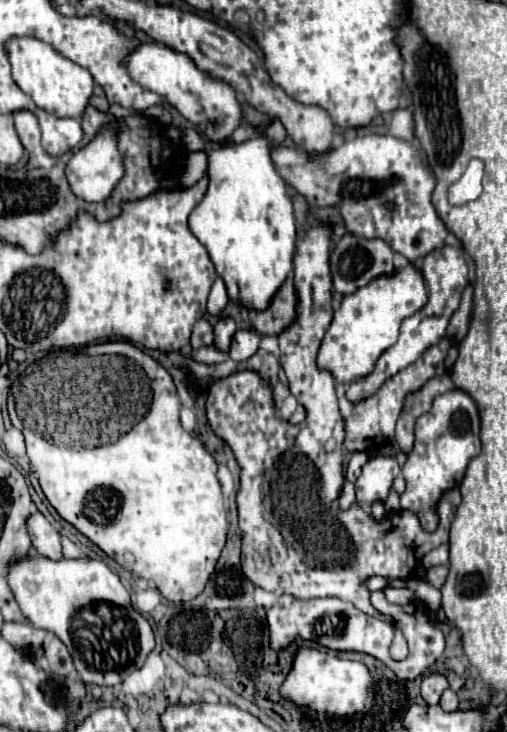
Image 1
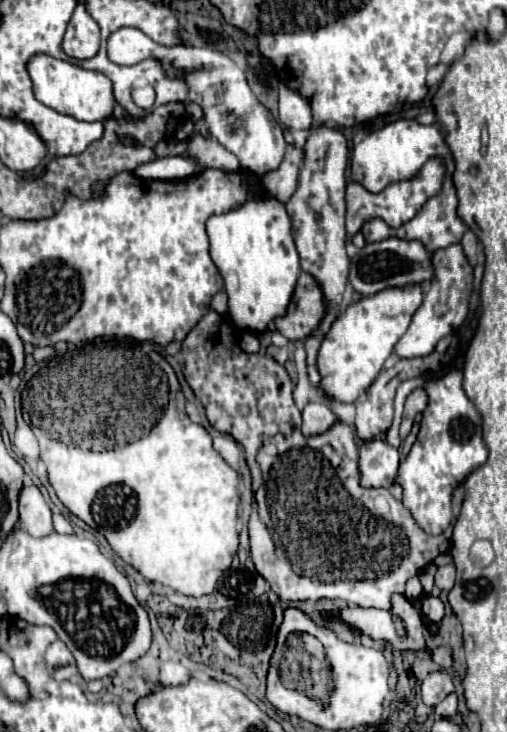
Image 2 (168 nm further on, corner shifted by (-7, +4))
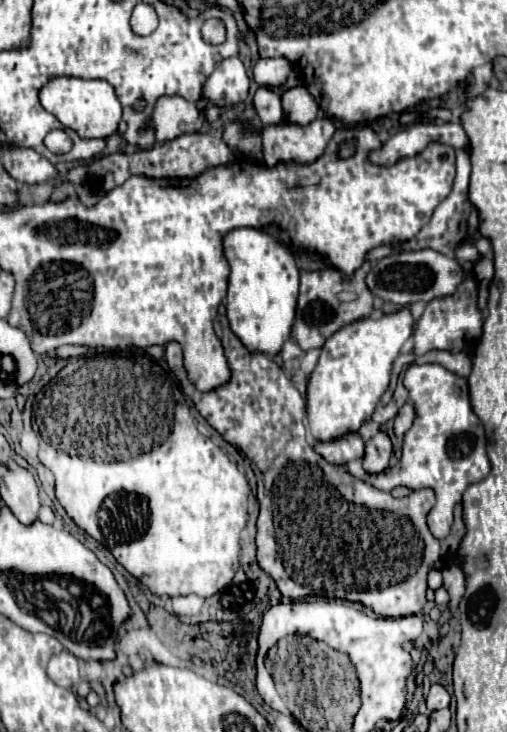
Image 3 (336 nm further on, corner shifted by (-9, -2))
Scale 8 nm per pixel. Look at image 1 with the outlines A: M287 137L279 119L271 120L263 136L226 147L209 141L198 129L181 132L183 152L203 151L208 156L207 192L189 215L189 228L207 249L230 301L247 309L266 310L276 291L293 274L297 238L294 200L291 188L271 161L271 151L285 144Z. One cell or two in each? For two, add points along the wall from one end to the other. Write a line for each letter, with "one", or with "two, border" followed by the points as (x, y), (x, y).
A: one

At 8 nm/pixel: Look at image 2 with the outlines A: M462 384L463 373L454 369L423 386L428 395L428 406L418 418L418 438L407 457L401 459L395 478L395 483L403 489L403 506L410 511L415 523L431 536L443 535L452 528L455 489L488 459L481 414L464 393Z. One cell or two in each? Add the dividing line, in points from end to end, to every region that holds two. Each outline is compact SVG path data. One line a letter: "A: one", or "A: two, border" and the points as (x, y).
A: one

